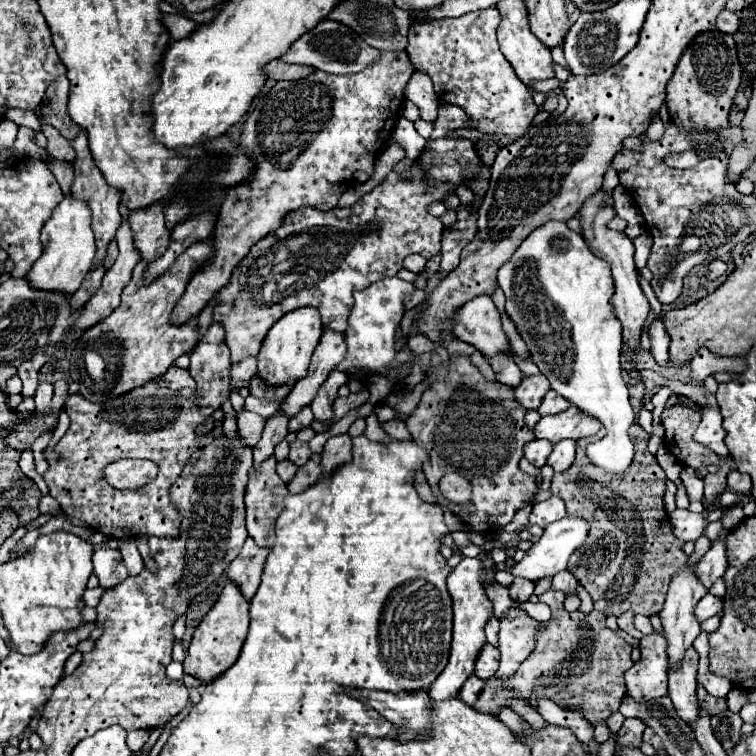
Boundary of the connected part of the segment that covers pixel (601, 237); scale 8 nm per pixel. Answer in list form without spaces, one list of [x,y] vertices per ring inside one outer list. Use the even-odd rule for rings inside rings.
[[[598,191],[596,195],[592,195],[584,207],[580,209],[580,221],[582,221],[582,229],[584,229],[584,241],[588,243],[590,251],[608,261],[610,267],[612,267],[612,277],[614,277],[614,285],[616,285],[616,293],[614,297],[610,299],[610,305],[612,305],[612,311],[614,311],[614,317],[620,319],[622,327],[624,327],[624,343],[626,347],[636,353],[638,351],[638,345],[640,345],[640,337],[644,333],[644,327],[646,327],[646,321],[648,321],[648,313],[650,313],[650,303],[646,299],[646,295],[642,293],[640,289],[640,283],[638,283],[638,277],[636,277],[636,265],[634,265],[634,245],[632,241],[624,235],[624,233],[618,233],[618,231],[610,231],[606,227],[606,223],[616,215],[614,213],[614,207],[604,207],[602,205],[604,201],[604,193]]]

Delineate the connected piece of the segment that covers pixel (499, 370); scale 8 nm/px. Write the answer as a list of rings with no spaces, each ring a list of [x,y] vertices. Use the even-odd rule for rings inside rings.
[[[480,295],[472,301],[468,301],[464,307],[460,307],[456,313],[454,313],[454,319],[452,319],[452,329],[454,329],[454,335],[464,341],[464,343],[470,343],[474,345],[484,357],[488,357],[494,373],[496,373],[496,381],[508,385],[508,387],[516,387],[522,383],[522,371],[520,367],[516,365],[516,361],[512,359],[510,355],[510,343],[508,343],[508,337],[506,333],[502,331],[502,321],[500,321],[500,313],[494,305],[494,301],[488,297],[488,295]]]

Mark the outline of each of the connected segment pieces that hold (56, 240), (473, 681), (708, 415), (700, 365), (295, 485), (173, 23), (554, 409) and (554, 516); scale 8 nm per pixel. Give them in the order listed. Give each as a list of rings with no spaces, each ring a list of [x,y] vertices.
[[[64,197],[52,213],[52,219],[48,219],[48,223],[42,227],[42,247],[42,257],[26,273],[28,283],[40,291],[60,291],[64,295],[74,295],[90,271],[92,259],[96,255],[92,215],[88,205],[74,197]]]
[[[472,675],[472,677],[468,677],[468,681],[464,683],[464,687],[460,689],[460,695],[458,695],[458,697],[460,697],[466,705],[472,707],[474,701],[478,699],[482,687],[484,687],[484,681],[482,681],[482,679],[476,679],[476,675]]]
[[[702,407],[702,421],[696,429],[694,439],[706,447],[710,447],[716,455],[728,457],[728,449],[724,445],[726,431],[722,427],[722,415],[718,413],[716,407]]]
[[[698,349],[696,357],[690,363],[690,381],[702,383],[706,377],[718,373],[718,371],[732,371],[740,373],[746,368],[746,360],[742,357],[728,358],[716,357],[708,349]]]
[[[312,455],[310,461],[298,469],[298,473],[294,475],[294,479],[288,483],[288,491],[290,493],[300,493],[306,491],[308,487],[312,487],[314,483],[320,481],[322,475],[322,467],[320,467],[320,455]]]
[[[164,15],[162,21],[168,27],[172,39],[184,39],[186,35],[190,35],[198,27],[198,23],[186,19],[186,17],[180,17],[180,15]]]
[[[550,389],[550,391],[546,393],[542,405],[538,407],[538,413],[540,413],[540,417],[544,417],[544,415],[556,415],[556,413],[566,411],[568,407],[570,407],[570,403],[568,403],[562,395],[556,395],[556,391]]]
[[[550,497],[546,501],[540,501],[540,503],[534,503],[532,507],[532,513],[530,513],[530,525],[538,525],[542,529],[546,529],[550,523],[558,521],[566,517],[566,507],[564,507],[564,501],[560,497]]]

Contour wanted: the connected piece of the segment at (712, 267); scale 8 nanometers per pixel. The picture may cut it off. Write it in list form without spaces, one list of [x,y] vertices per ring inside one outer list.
[[[716,259],[716,261],[710,261],[710,263],[708,263],[704,277],[712,281],[712,279],[718,279],[724,271],[726,271],[726,263],[724,263],[724,261],[720,261],[720,259]]]

